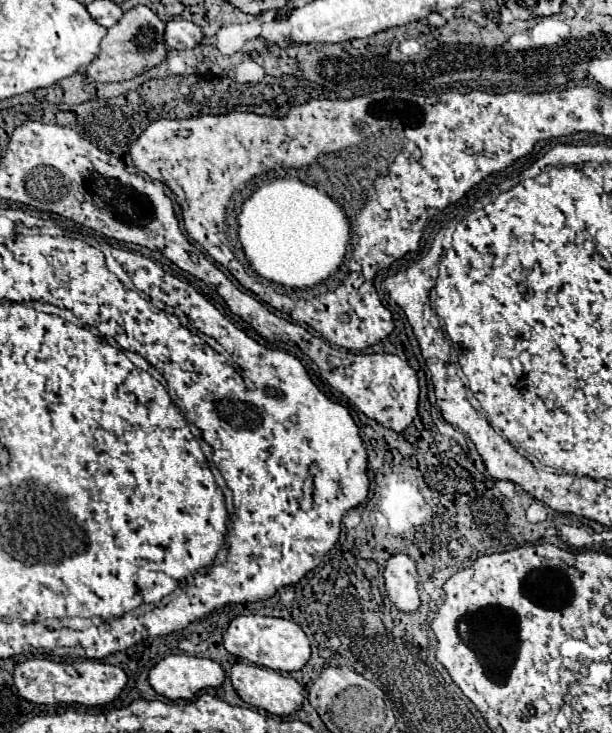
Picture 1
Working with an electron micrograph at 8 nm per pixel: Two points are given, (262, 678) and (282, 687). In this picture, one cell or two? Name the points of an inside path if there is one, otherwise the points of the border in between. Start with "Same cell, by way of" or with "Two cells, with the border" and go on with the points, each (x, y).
Same cell, by way of (273, 682)

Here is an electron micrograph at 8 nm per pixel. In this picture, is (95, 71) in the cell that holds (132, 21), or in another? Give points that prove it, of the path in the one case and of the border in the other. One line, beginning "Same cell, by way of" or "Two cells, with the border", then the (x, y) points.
Same cell, by way of (104, 59)

